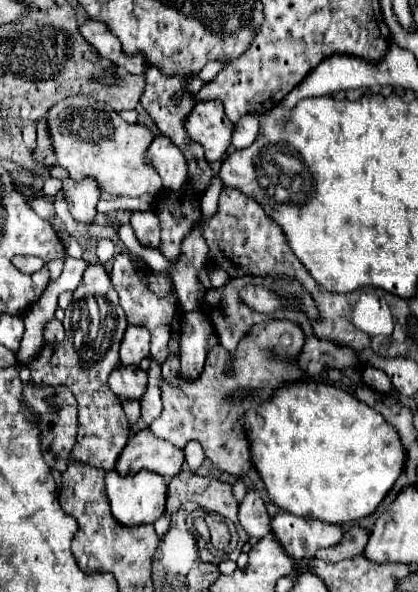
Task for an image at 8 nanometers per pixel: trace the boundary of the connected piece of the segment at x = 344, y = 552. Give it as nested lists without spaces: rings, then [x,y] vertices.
[[[354,525],[350,529],[346,529],[342,541],[330,549],[320,549],[316,553],[318,559],[324,559],[326,563],[336,563],[336,561],[342,561],[342,559],[350,559],[350,557],[356,557],[364,551],[368,543],[368,533],[366,529]]]

